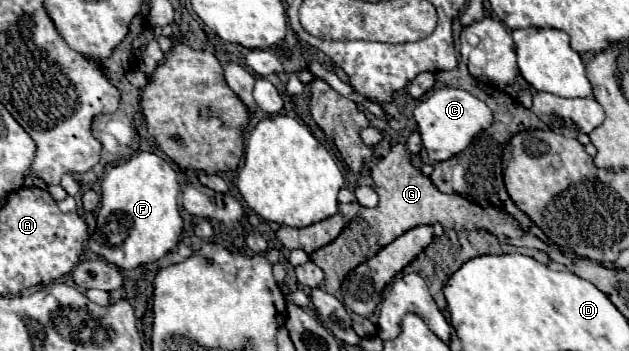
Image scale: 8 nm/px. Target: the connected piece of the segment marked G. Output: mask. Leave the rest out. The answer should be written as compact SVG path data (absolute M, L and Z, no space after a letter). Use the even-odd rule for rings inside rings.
M394 144L390 152L372 166L370 176L374 180L374 188L378 192L378 206L376 208L362 208L358 212L358 218L354 218L336 238L332 244L316 250L310 254L309 259L316 262L324 274L324 290L332 296L340 298L340 284L344 276L356 268L358 264L372 258L380 248L408 232L410 228L422 226L422 224L442 224L444 228L454 230L472 230L472 228L486 228L492 234L508 236L508 238L520 238L524 236L522 226L514 216L508 212L496 208L496 206L480 206L474 204L460 194L444 194L432 186L430 176L424 176L414 164L404 144ZM360 220L360 222L358 222Z

